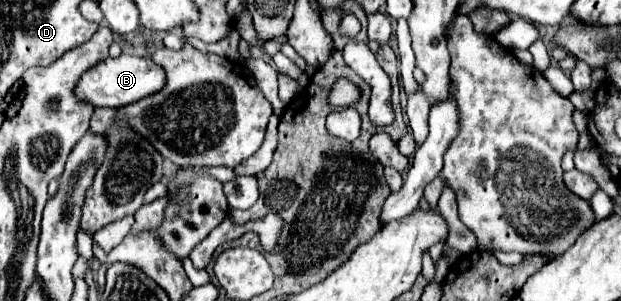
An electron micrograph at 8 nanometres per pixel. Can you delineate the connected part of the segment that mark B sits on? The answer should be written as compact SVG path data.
M126 56L120 58L108 58L106 62L100 62L98 66L86 70L86 74L78 82L78 98L94 104L94 106L110 106L120 108L132 102L138 102L146 96L152 96L160 92L166 86L166 70L152 62L150 58L140 56Z

